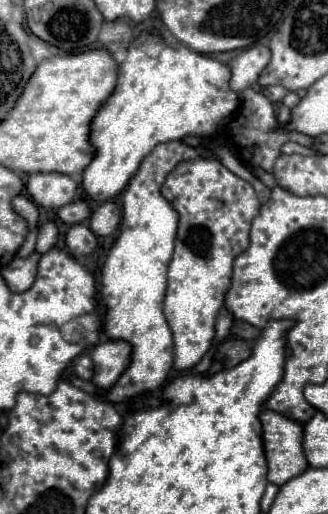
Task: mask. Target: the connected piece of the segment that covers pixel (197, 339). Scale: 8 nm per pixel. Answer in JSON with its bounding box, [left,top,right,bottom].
[161,159,261,371]

